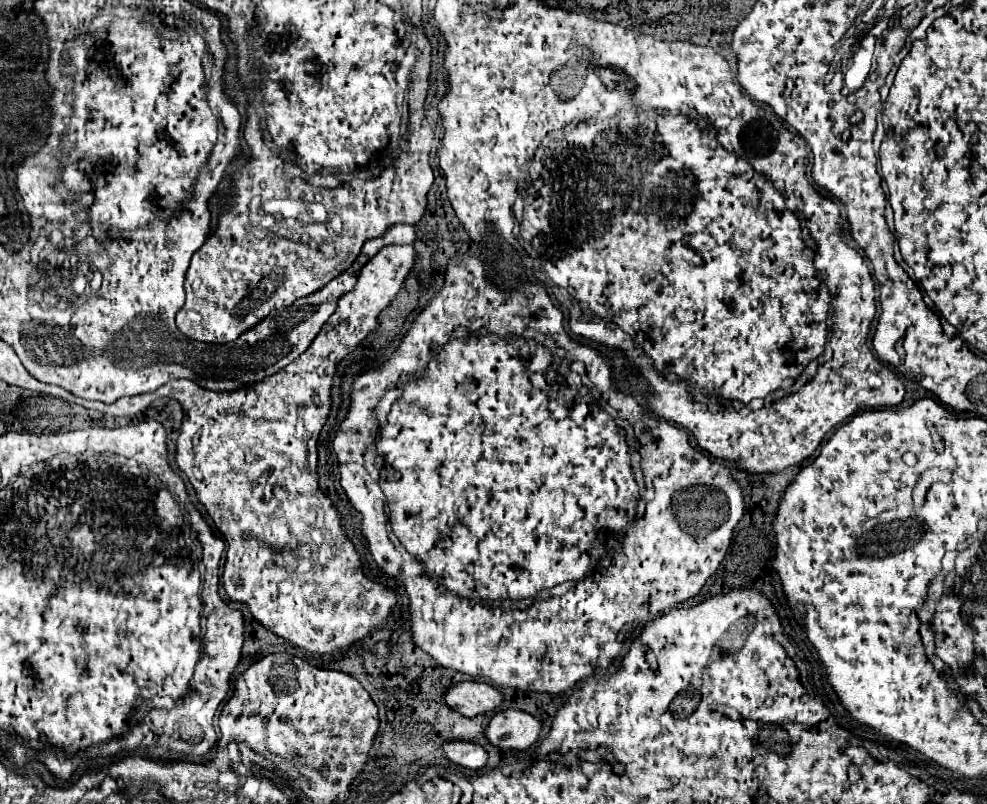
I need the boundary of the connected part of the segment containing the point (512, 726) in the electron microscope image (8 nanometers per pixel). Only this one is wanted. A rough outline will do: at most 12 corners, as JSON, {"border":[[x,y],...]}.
{"border":[[498,711],[486,737],[500,749],[526,751],[540,723],[526,711]]}

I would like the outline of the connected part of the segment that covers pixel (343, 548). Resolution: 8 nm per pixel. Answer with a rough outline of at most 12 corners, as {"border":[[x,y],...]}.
{"border":[[382,247],[266,385],[148,393],[228,543],[224,587],[310,653],[384,625],[310,495],[338,361],[414,265]]}

